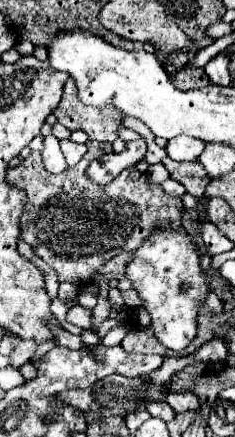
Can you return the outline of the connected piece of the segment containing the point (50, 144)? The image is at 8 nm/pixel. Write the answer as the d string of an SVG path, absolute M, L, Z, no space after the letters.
M53 134L45 136L45 146L43 146L41 154L43 154L43 164L49 172L63 172L63 168L67 168L65 156L59 148L59 140Z

